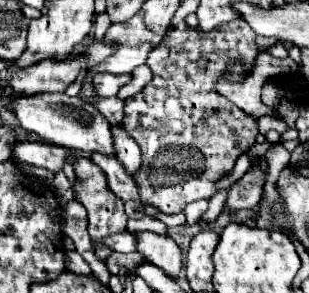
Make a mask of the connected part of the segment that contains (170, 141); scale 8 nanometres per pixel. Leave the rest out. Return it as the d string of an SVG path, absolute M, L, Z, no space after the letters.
M182 23L182 25L172 25L172 31L168 31L168 35L162 39L160 47L156 47L156 49L148 55L148 63L146 63L146 65L152 69L152 81L150 81L138 95L126 99L126 117L124 117L124 121L122 121L122 127L130 133L130 137L134 137L134 141L136 141L136 143L140 145L140 149L142 149L142 167L138 169L134 181L136 181L136 185L138 185L140 201L142 201L144 207L150 205L150 207L156 207L160 213L174 215L174 213L182 213L184 207L186 207L188 203L196 201L196 199L208 199L208 197L212 197L212 195L216 193L216 183L218 183L224 175L228 175L228 173L232 171L236 159L256 143L256 137L258 137L256 119L250 117L248 113L244 113L242 109L238 109L238 107L226 103L226 99L222 99L222 97L214 91L214 83L216 83L220 77L224 77L222 71L224 71L228 65L232 65L234 61L238 61L238 59L236 59L236 31L232 31L232 23L222 23L222 25L218 25L218 27L212 29L212 31L200 31L200 27L188 27L188 25L184 25L184 23Z

